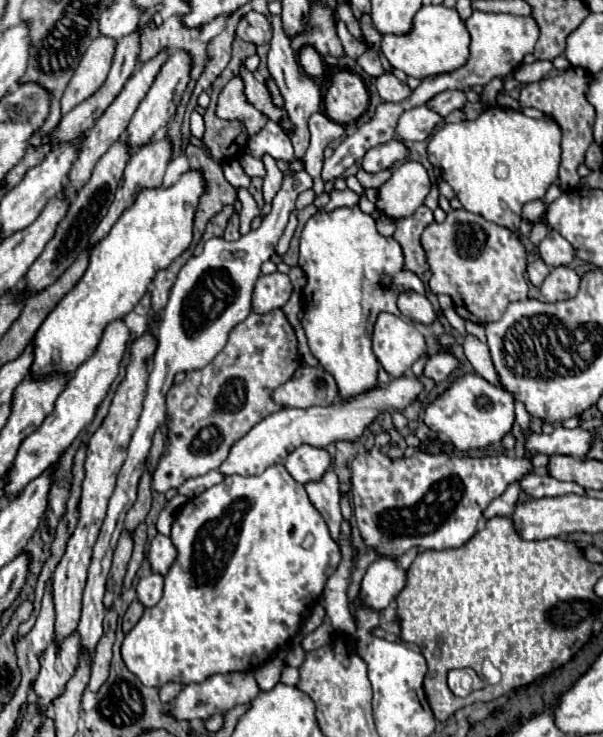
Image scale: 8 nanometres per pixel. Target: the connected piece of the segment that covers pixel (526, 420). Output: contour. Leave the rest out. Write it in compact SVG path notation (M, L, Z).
M516 401L516 423L522 427L522 431L528 431L528 427L530 427L530 415L528 415L524 403L520 403L520 401Z

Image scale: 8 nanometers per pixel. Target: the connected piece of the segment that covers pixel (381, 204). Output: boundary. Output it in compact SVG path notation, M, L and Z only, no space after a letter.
M404 161L380 187L376 207L394 219L412 215L430 193L430 175L418 161Z

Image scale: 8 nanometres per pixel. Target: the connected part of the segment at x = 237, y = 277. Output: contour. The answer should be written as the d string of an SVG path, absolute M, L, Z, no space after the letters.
M300 171L296 175L284 175L284 183L280 191L276 193L272 201L272 211L264 217L262 225L248 235L242 235L238 241L224 241L224 239L210 239L204 245L202 255L192 257L178 273L178 279L170 291L170 301L160 315L160 327L158 327L158 347L154 353L152 371L148 377L148 389L144 399L144 411L140 415L138 427L132 435L128 457L118 473L118 483L114 489L114 495L108 505L108 515L104 519L102 531L98 535L98 541L94 545L92 565L88 569L88 583L84 589L84 607L82 607L82 619L78 625L80 633L80 649L88 655L94 653L96 643L102 637L102 619L106 615L106 609L102 605L102 597L106 591L106 577L112 563L112 551L118 543L118 537L124 529L124 517L132 503L136 501L136 487L146 467L146 457L152 447L152 435L154 431L164 423L166 419L166 393L172 387L174 375L180 371L194 371L200 367L206 367L226 345L230 331L240 325L252 311L252 291L260 277L260 265L268 261L278 245L278 239L284 233L284 227L288 223L290 213L296 211L296 195L302 191L312 189L314 179Z

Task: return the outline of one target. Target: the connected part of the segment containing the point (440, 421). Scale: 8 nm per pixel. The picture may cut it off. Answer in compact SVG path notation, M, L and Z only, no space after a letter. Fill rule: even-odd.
M466 373L464 377L456 379L454 385L440 395L434 403L428 405L424 423L438 433L446 433L456 449L470 451L470 449L486 449L502 441L506 433L510 433L514 425L514 399L502 387L490 385L480 375Z

